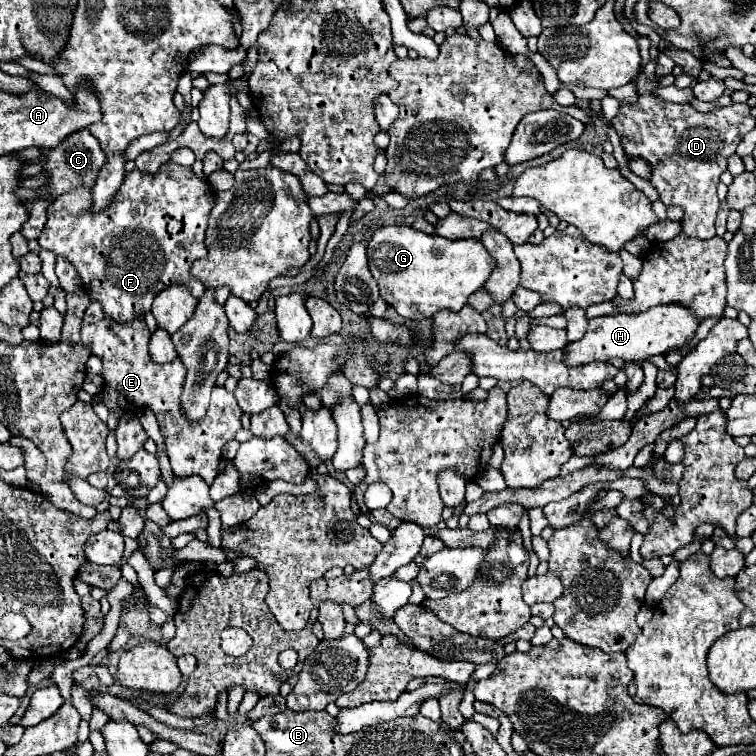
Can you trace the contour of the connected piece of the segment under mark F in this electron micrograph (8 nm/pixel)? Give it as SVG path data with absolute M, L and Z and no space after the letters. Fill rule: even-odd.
M166 161L154 175L134 169L126 173L116 199L112 199L110 207L102 213L86 211L92 199L90 191L70 191L68 195L60 195L60 199L48 207L48 221L38 237L38 243L42 249L66 257L78 271L88 297L98 301L104 309L104 315L114 323L126 325L144 317L150 311L152 299L170 285L186 285L196 299L202 297L204 285L192 279L188 271L192 261L208 253L204 245L204 227L208 211L214 203L214 189L210 187L212 185L204 179L198 179L190 167L178 165L174 161Z

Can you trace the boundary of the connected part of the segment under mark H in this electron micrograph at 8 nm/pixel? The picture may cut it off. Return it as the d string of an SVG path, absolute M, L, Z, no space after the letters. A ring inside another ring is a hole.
M660 305L636 315L606 315L588 321L588 329L582 339L564 347L564 363L568 367L582 367L592 361L610 361L620 357L624 361L644 361L650 355L662 355L668 349L684 345L698 329L696 319L682 307Z

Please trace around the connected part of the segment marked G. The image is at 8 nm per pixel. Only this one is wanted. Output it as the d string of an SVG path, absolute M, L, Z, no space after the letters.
M380 227L372 233L366 247L368 267L380 287L380 297L406 319L422 321L448 309L460 311L468 295L478 291L494 269L494 259L476 239L450 241L438 235L426 235L412 227Z

